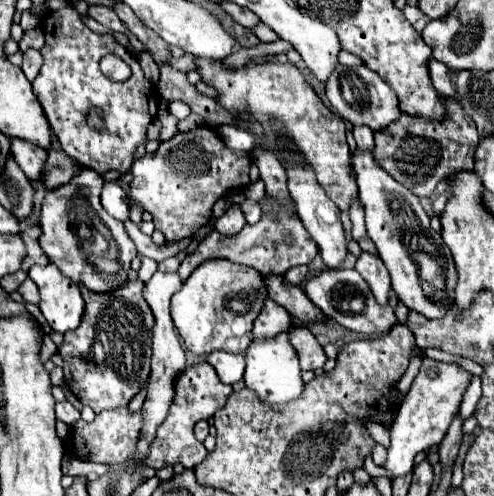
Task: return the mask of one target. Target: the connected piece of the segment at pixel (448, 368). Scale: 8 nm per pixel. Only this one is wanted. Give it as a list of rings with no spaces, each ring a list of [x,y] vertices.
[[[424,356],[422,368],[420,368],[418,376],[414,378],[410,392],[402,400],[402,404],[398,408],[398,416],[390,428],[390,448],[388,448],[388,458],[384,464],[384,470],[390,474],[388,476],[390,480],[410,474],[414,468],[416,454],[426,452],[432,446],[438,446],[442,442],[454,414],[460,408],[462,394],[470,382],[470,378],[472,378],[472,374],[458,368],[456,364],[436,362],[436,360],[430,360]]]

